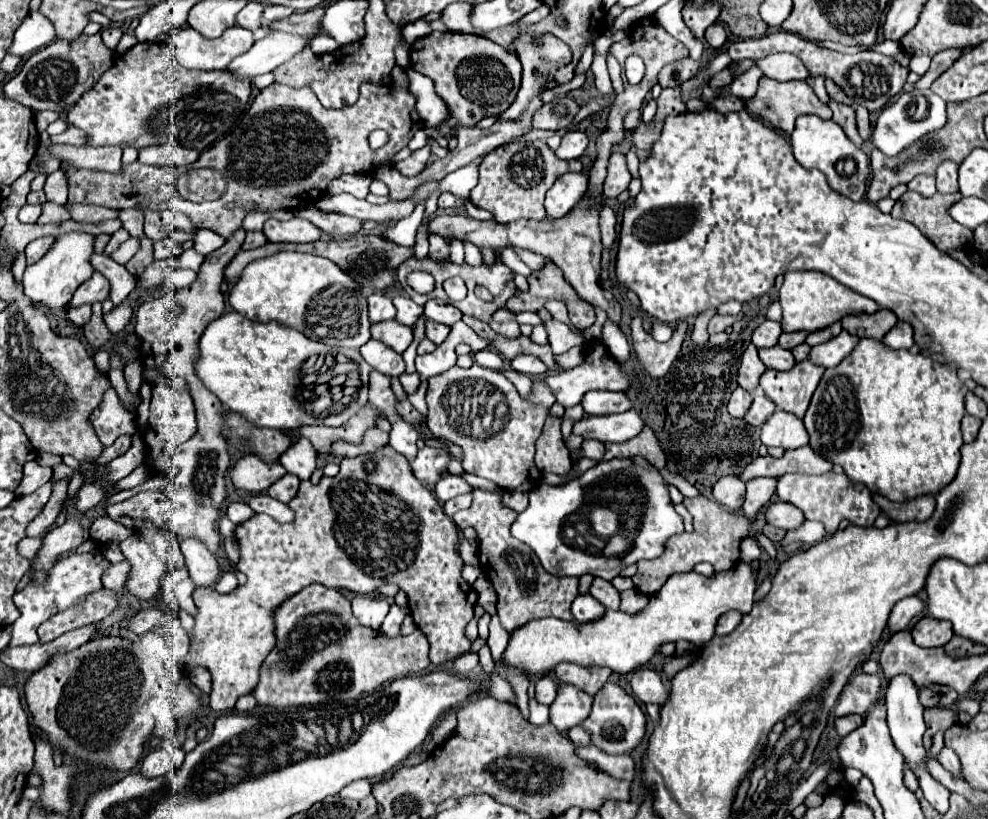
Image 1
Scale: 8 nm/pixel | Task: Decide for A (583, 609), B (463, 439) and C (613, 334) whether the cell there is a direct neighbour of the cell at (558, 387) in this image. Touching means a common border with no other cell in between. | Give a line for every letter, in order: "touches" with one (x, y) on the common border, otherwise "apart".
A: apart
B: touches (549, 389)
C: touches (612, 356)

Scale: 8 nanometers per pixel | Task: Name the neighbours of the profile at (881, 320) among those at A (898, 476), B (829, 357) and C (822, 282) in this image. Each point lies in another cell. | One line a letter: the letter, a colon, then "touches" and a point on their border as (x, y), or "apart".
A: touches (871, 338)
B: touches (852, 333)
C: touches (860, 312)

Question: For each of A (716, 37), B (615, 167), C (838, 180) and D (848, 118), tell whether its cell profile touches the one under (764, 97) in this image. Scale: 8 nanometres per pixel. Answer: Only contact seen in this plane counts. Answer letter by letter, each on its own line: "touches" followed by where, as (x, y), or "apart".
A: apart
B: apart
C: touches (807, 114)
D: touches (831, 111)

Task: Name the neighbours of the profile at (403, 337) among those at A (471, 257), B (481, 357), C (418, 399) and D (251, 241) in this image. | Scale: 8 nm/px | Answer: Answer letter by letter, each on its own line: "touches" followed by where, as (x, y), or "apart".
A: apart
B: apart
C: apart
D: apart

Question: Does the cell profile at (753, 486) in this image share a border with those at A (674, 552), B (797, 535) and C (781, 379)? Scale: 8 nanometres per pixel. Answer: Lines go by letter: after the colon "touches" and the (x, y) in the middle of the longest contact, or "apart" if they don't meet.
A: touches (745, 515)
B: apart
C: apart

